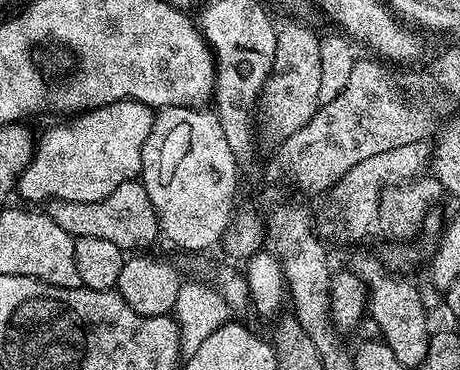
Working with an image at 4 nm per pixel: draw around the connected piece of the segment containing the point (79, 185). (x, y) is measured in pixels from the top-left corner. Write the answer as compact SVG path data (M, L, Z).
M125 98L121 102L110 102L107 106L97 106L86 112L80 113L78 116L72 117L70 120L63 120L60 126L55 126L52 130L47 130L38 139L35 154L31 158L31 163L19 173L19 181L17 183L17 194L24 198L27 204L46 204L52 200L57 202L100 202L109 196L109 192L113 192L117 188L121 188L121 184L136 181L143 173L143 145L149 136L149 132L155 123L156 111L152 107L135 102L131 98Z

